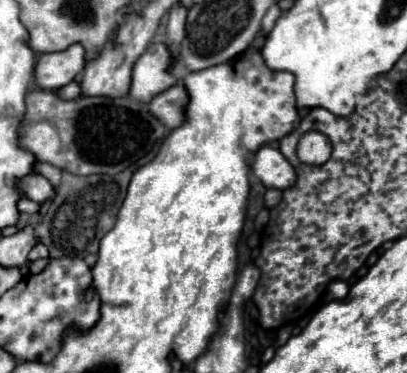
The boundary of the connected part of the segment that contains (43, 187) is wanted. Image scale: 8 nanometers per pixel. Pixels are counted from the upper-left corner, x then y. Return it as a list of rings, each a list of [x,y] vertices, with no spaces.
[[[32,173],[32,175],[24,177],[22,181],[18,181],[18,185],[24,191],[24,195],[36,203],[46,203],[46,201],[52,201],[56,197],[56,189],[40,173]]]

